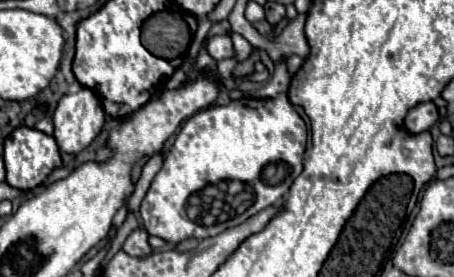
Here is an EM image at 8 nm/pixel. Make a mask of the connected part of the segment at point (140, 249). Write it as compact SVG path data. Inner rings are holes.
M136 229L136 231L132 231L130 235L128 235L128 239L124 241L124 247L122 247L128 255L134 255L134 257L138 257L138 255L148 255L152 249L150 249L150 245L148 245L148 233L144 231L144 229Z

